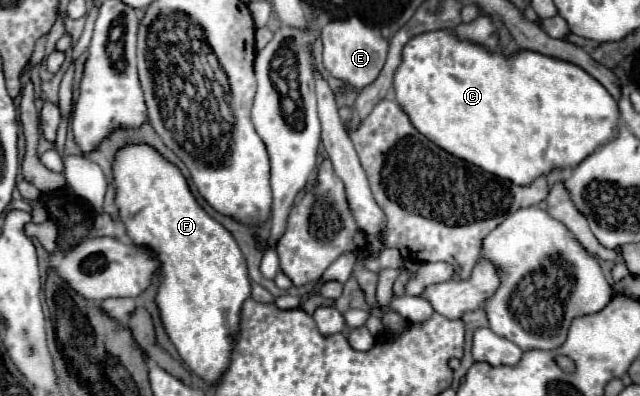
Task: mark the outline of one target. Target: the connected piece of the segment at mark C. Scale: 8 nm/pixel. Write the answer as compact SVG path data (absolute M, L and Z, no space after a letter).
M431 31L411 39L403 49L403 61L395 73L393 89L397 103L427 139L447 153L515 185L531 185L553 169L577 167L599 145L615 139L621 117L611 93L581 67L547 59L533 51L517 51L509 57L489 53L483 47L455 39L451 31Z

